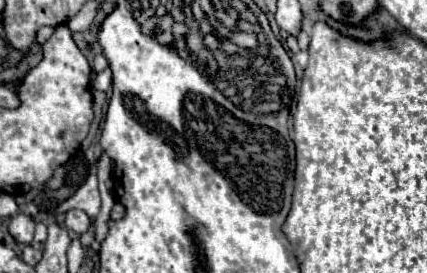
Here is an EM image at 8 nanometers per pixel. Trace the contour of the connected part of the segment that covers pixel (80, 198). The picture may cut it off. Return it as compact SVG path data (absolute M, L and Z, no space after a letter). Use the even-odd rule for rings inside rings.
M94 172L88 176L88 180L68 200L64 200L56 208L56 214L64 214L64 212L74 210L74 208L84 210L88 214L88 218L92 222L96 222L96 218L100 214L100 192L98 192L98 180L96 180Z

